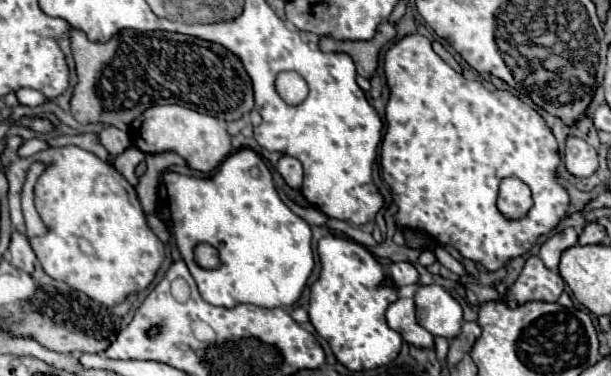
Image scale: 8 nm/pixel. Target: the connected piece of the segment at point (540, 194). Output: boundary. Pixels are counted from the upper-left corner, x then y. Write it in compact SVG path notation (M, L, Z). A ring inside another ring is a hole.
M408 34L404 36L402 40L398 40L384 56L384 72L386 72L386 82L388 82L388 88L390 88L390 100L388 100L388 106L386 106L386 122L388 122L388 128L386 128L386 134L384 134L384 140L382 140L382 178L386 180L386 184L392 188L392 196L394 196L394 202L398 206L398 214L396 214L396 224L404 226L404 228L416 228L416 230L422 230L422 232L428 232L432 234L440 244L452 244L464 258L470 258L474 262L480 262L484 264L488 270L498 270L504 266L506 260L510 258L516 258L524 252L528 252L540 234L548 234L564 216L566 216L566 210L568 210L568 194L566 190L556 182L554 178L554 170L556 166L560 164L560 154L558 154L558 144L556 144L556 138L554 134L550 132L550 128L546 126L546 122L542 120L542 116L530 108L528 104L524 104L522 100L518 100L516 96L512 96L510 92L506 90L496 90L496 92L490 92L486 90L478 80L466 80L462 74L458 74L456 70L452 70L434 50L432 50L432 42L422 36L422 34ZM506 176L516 176L520 178L524 184L530 186L532 190L532 198L534 198L534 206L532 210L528 212L526 218L522 220L506 220L498 208L496 208L496 196L498 196L498 186L500 186L500 180L504 180Z

